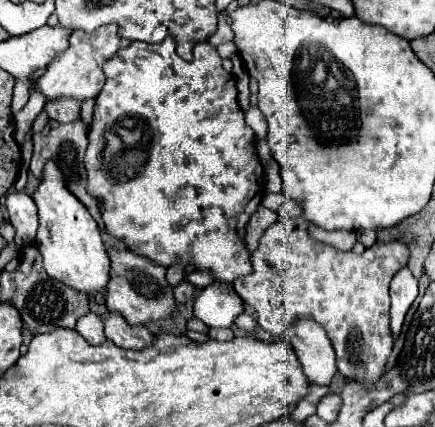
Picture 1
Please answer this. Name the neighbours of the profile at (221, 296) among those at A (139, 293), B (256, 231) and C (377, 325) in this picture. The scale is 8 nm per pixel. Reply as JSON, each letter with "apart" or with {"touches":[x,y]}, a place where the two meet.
{"A":"apart","B":"apart","C":{"touches":[237,293]}}

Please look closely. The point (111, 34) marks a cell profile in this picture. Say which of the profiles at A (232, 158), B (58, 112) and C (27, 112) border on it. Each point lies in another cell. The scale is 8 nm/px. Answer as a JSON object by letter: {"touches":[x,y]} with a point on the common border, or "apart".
{"A":{"touches":[103,70]},"B":{"touches":[66,97]},"C":{"touches":[39,88]}}

